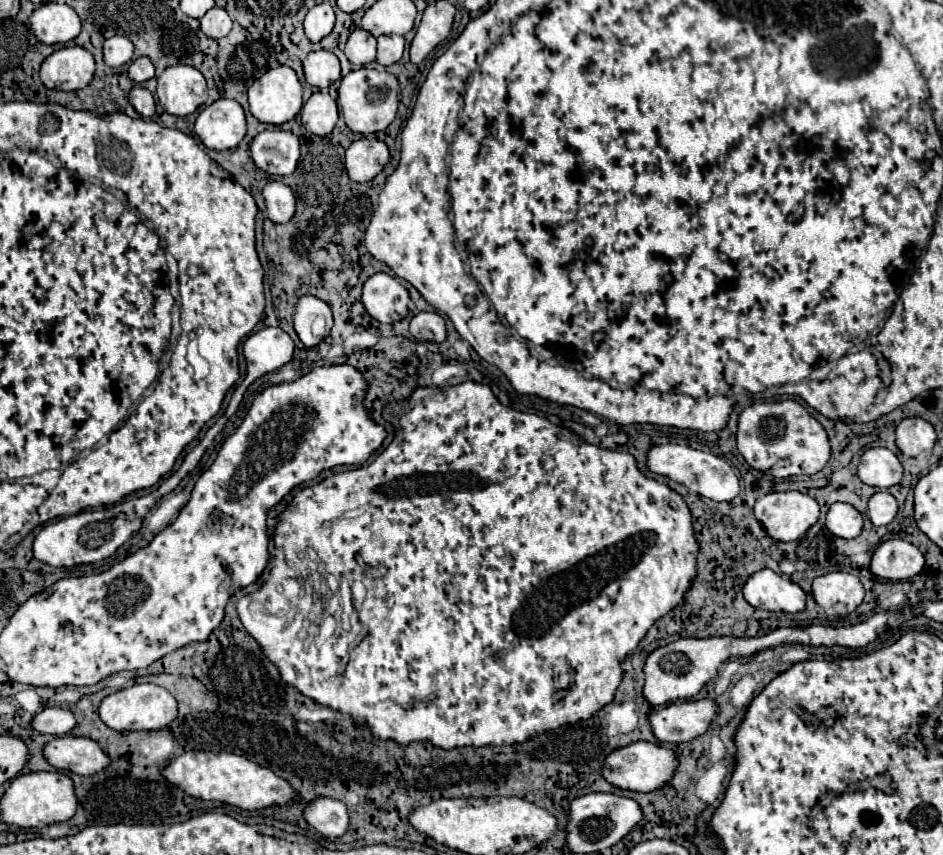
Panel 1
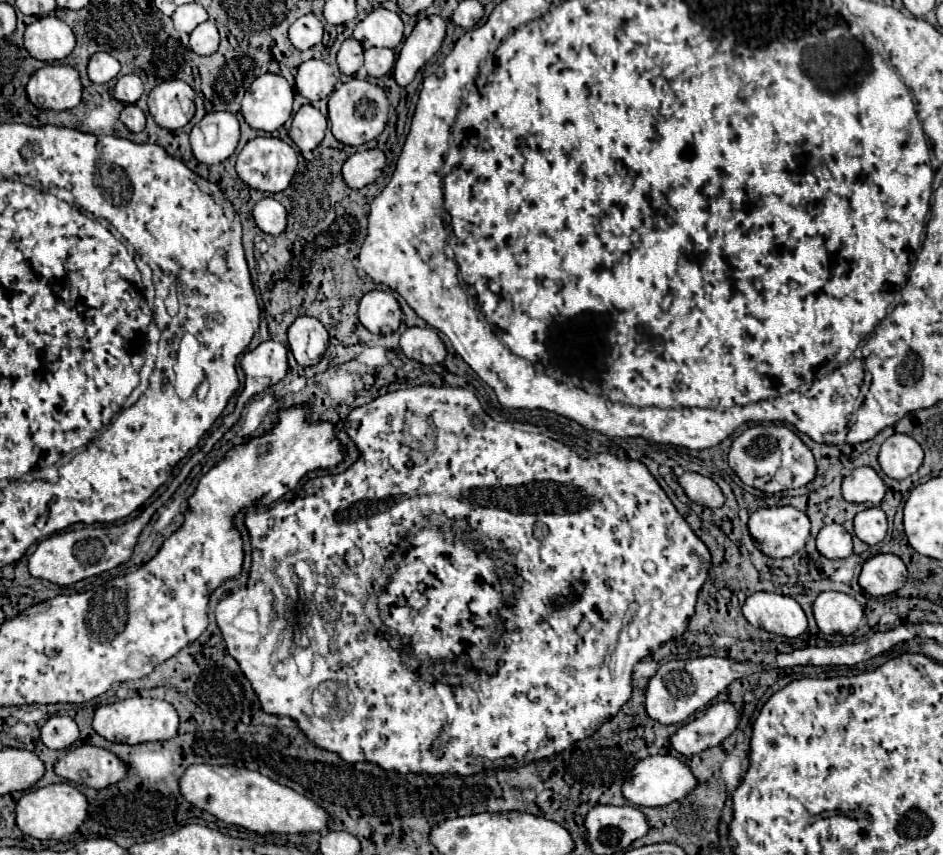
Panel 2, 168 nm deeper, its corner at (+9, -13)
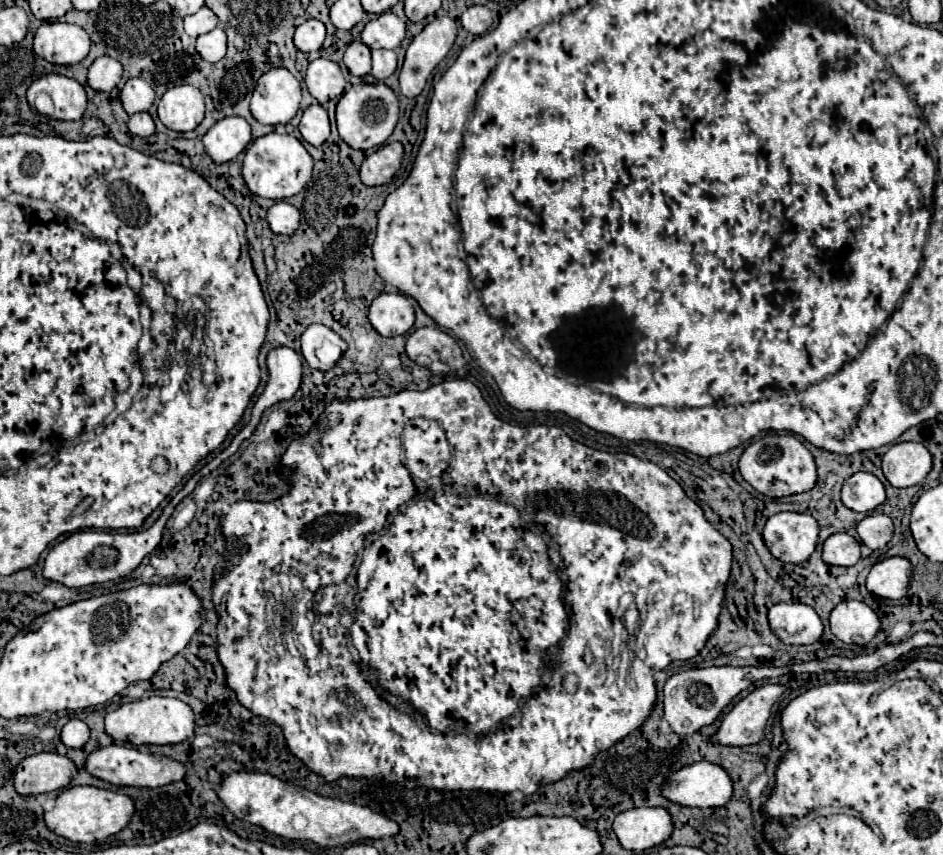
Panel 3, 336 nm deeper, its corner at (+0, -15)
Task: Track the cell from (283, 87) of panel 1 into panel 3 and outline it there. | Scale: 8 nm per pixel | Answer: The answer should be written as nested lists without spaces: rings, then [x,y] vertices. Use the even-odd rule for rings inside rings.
[[[273,68],[265,72],[255,86],[251,98],[251,114],[261,124],[287,124],[297,114],[299,102],[299,80],[285,68]]]

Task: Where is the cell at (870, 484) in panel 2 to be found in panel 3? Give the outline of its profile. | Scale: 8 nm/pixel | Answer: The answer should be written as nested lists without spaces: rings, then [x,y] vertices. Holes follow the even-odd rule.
[[[857,472],[845,480],[841,500],[853,512],[871,512],[885,502],[885,486],[871,472]]]

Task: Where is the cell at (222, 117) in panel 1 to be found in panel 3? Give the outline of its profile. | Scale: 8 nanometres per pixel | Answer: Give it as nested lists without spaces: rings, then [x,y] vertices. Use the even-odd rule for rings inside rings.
[[[227,116],[211,126],[201,140],[211,160],[221,164],[233,160],[251,142],[251,128],[245,118]]]

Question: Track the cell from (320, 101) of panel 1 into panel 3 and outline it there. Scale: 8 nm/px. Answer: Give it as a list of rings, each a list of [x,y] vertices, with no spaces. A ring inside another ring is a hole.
[[[311,104],[303,112],[299,130],[301,130],[301,136],[303,136],[305,142],[309,142],[311,146],[321,146],[329,138],[329,134],[331,134],[327,110],[321,108],[319,104]]]

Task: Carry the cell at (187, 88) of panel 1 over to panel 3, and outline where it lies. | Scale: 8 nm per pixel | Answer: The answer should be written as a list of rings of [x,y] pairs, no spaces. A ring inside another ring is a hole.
[[[195,86],[169,88],[157,102],[159,120],[175,132],[189,132],[199,126],[205,114],[203,94]]]

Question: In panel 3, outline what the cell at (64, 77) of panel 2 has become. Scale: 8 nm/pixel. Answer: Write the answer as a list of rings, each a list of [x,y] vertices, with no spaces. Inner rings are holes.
[[[47,74],[47,76],[41,76],[39,80],[35,80],[31,84],[31,88],[27,90],[27,100],[29,100],[31,108],[35,104],[35,96],[41,92],[47,92],[51,96],[51,100],[55,104],[53,118],[57,118],[57,120],[79,120],[87,108],[85,88],[69,76]]]

